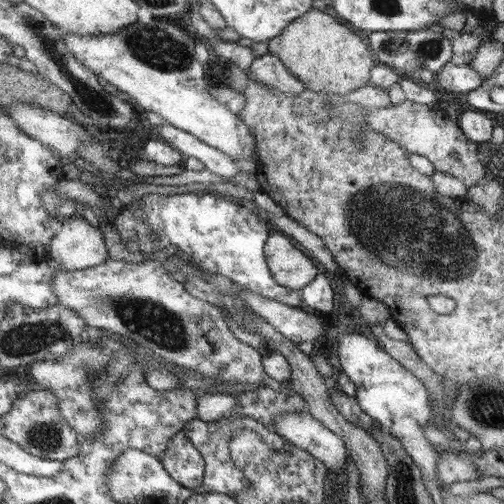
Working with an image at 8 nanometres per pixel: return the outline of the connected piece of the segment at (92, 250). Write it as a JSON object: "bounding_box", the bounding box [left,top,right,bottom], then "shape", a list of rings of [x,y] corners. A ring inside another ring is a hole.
{"bounding_box":[49,214,109,270],"shape":[[[80,214],[68,218],[63,222],[62,227],[55,238],[51,241],[49,256],[56,258],[65,270],[85,270],[89,267],[97,266],[109,259],[107,248],[105,248],[105,238],[101,230],[95,228],[86,218]]]}

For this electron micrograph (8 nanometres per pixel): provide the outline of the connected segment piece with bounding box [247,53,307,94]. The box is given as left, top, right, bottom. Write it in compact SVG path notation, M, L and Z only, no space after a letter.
M271 53L256 57L247 76L284 94L299 94L307 90L306 84L291 74L285 63Z

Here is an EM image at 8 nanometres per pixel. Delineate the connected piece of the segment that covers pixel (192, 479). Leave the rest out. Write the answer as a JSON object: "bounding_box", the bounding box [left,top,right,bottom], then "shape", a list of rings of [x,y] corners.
{"bounding_box":[162,432,205,490],"shape":[[[179,432],[174,436],[162,461],[167,472],[185,488],[196,490],[204,483],[205,455],[201,454],[185,433]]]}

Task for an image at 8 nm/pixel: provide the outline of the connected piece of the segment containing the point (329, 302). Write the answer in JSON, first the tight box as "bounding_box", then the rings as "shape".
{"bounding_box":[301,272,335,317],"shape":[[[325,272],[319,274],[317,278],[301,289],[303,303],[312,312],[324,317],[331,317],[331,310],[335,306],[335,290],[331,288],[329,278]]]}

